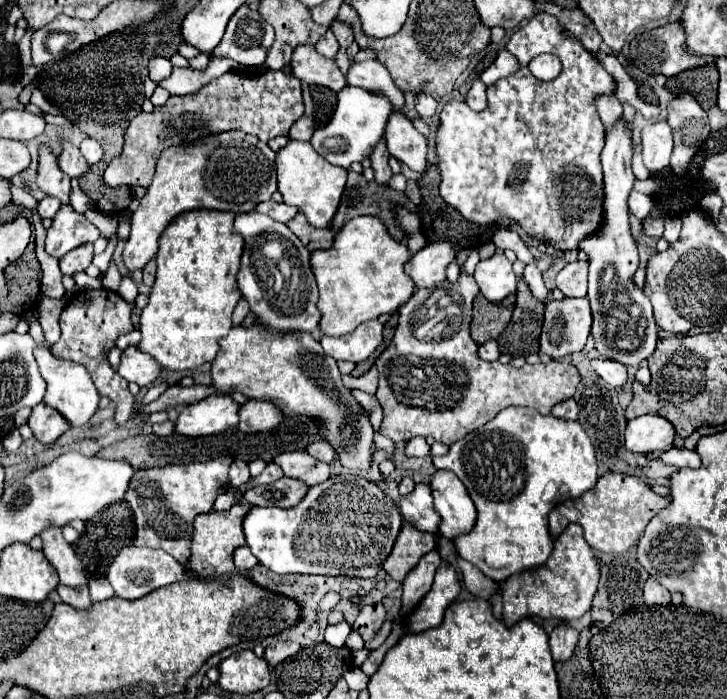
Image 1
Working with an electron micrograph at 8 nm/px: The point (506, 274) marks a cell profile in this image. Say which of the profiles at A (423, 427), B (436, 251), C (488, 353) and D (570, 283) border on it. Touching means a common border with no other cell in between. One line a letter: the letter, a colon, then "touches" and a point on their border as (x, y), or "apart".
A: touches (476, 283)
B: apart
C: apart
D: apart

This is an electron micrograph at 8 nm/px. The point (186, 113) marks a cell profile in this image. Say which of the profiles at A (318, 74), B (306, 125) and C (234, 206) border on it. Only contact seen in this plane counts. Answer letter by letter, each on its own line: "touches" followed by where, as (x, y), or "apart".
A: touches (293, 74)
B: touches (294, 123)
C: touches (244, 132)

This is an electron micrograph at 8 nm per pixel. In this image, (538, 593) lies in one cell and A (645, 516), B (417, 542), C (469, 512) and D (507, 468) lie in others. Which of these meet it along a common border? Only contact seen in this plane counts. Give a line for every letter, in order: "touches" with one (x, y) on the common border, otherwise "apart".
A: touches (582, 534)
B: apart
C: apart
D: touches (531, 568)

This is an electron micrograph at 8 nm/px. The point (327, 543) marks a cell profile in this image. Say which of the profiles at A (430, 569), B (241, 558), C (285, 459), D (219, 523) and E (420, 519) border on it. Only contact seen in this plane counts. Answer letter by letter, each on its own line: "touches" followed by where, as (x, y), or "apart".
A: apart
B: touches (252, 553)
C: touches (321, 482)
D: touches (242, 526)
E: touches (400, 512)

